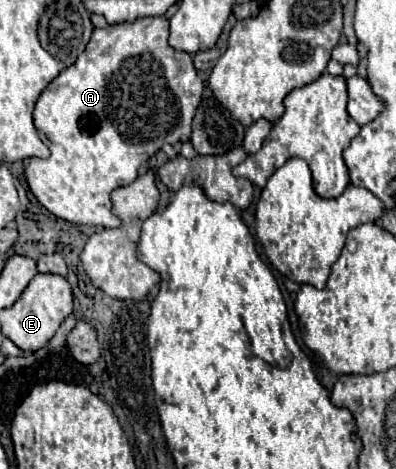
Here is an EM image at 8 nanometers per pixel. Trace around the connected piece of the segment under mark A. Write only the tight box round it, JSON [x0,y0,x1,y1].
[25,17,203,227]

